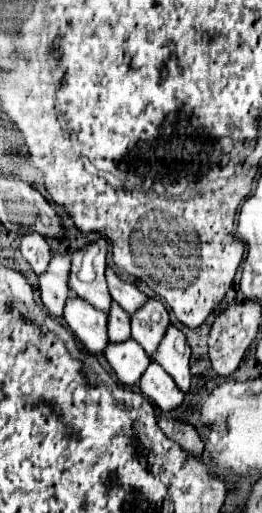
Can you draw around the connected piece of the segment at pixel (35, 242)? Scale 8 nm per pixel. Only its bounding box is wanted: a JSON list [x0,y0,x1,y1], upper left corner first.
[21,234,53,276]

